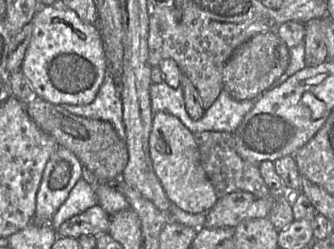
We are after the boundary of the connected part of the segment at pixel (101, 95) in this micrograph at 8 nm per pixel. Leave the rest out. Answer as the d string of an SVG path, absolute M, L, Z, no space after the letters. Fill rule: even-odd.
M106 76L90 104L63 107L74 115L111 123L117 134L125 139L120 87L113 77Z

